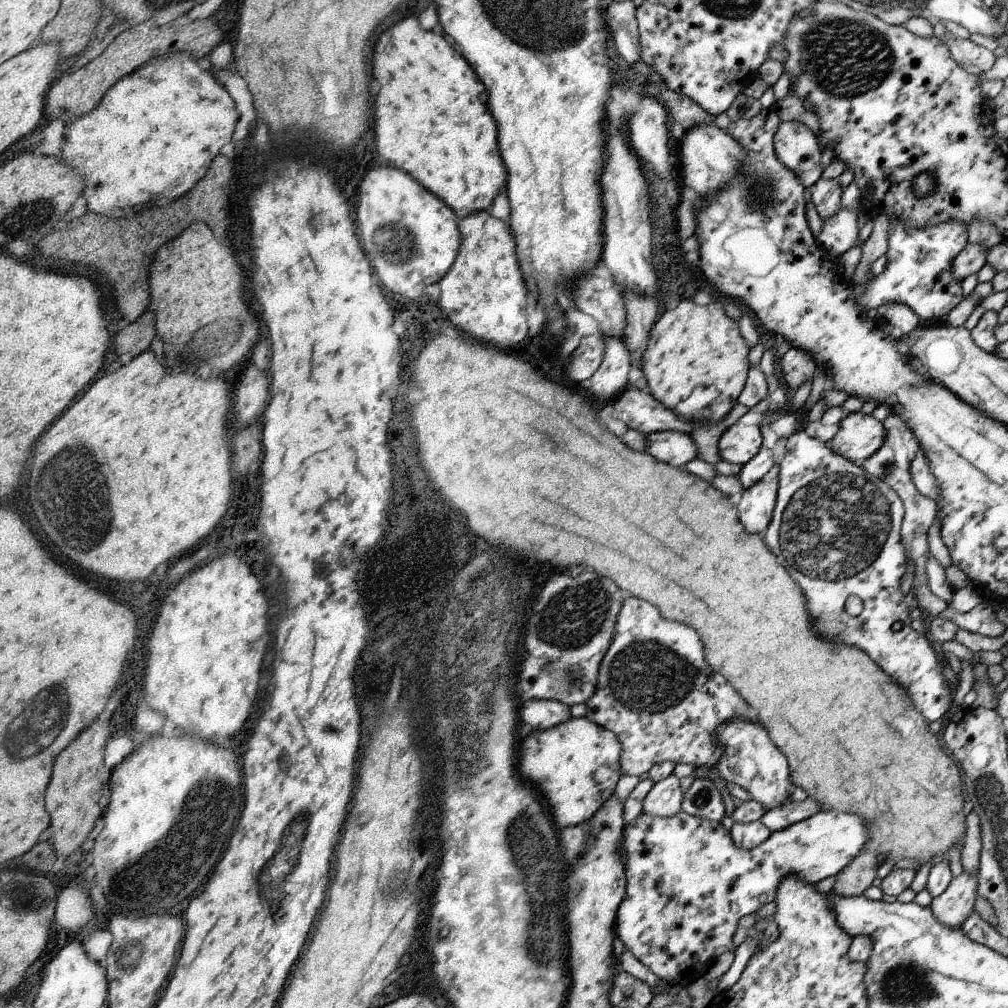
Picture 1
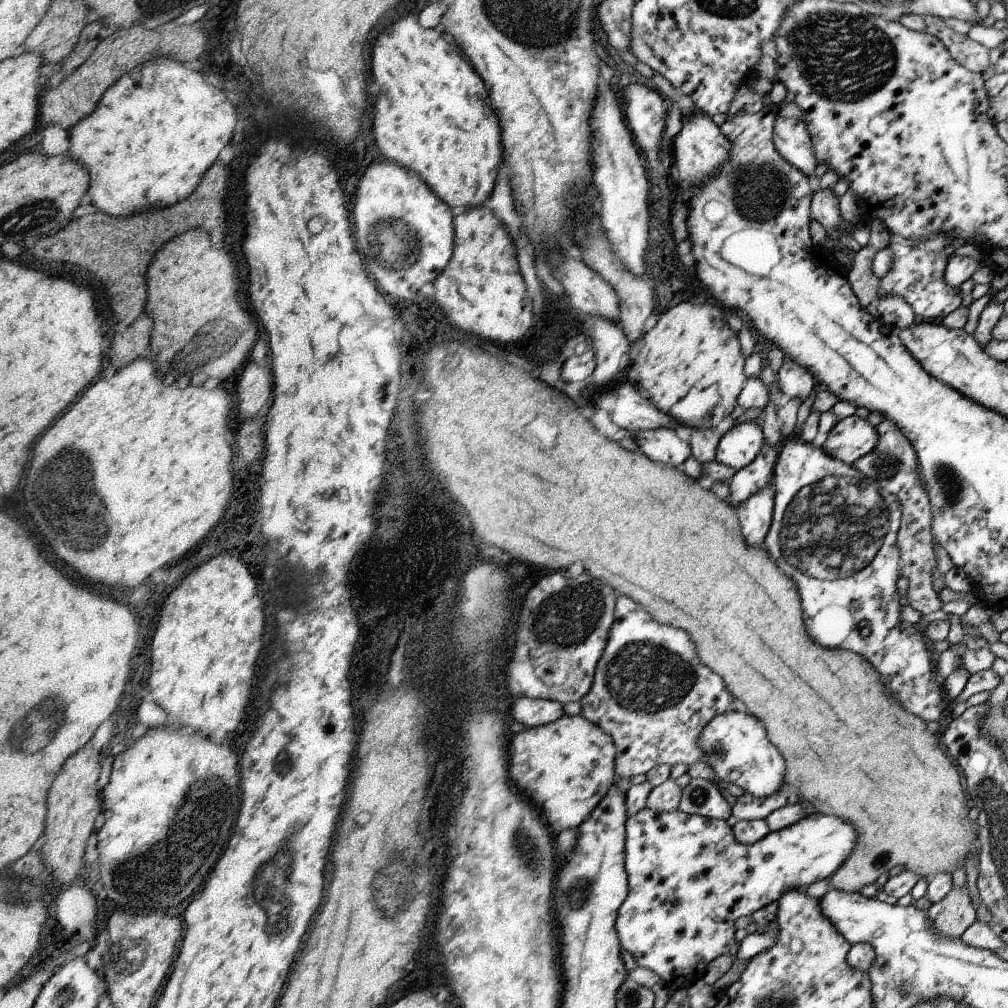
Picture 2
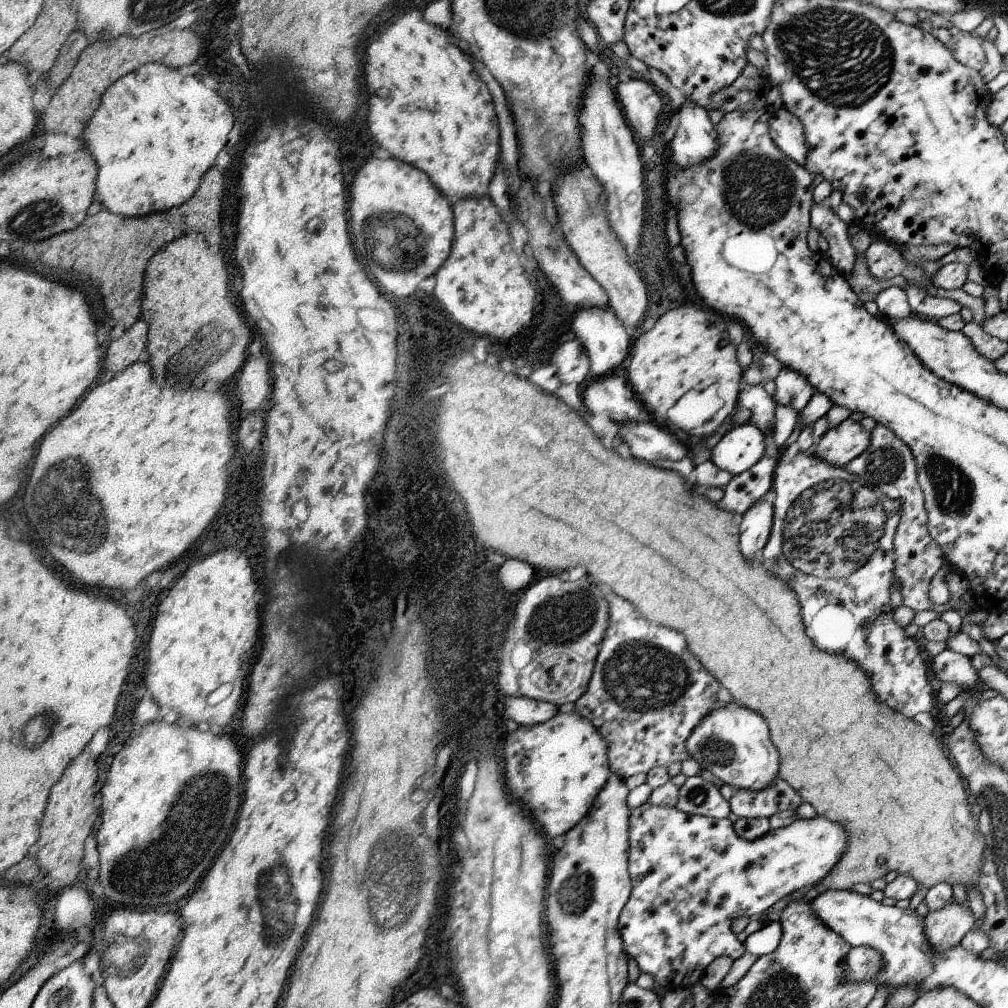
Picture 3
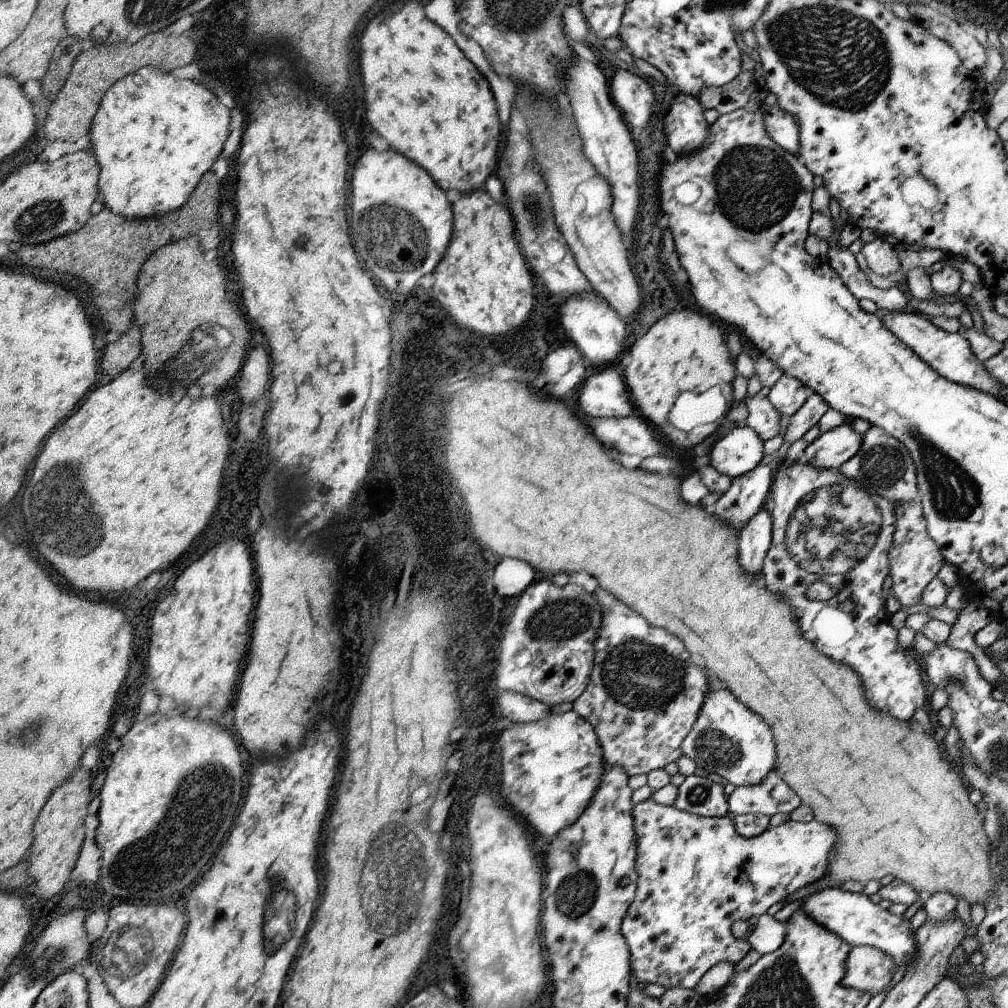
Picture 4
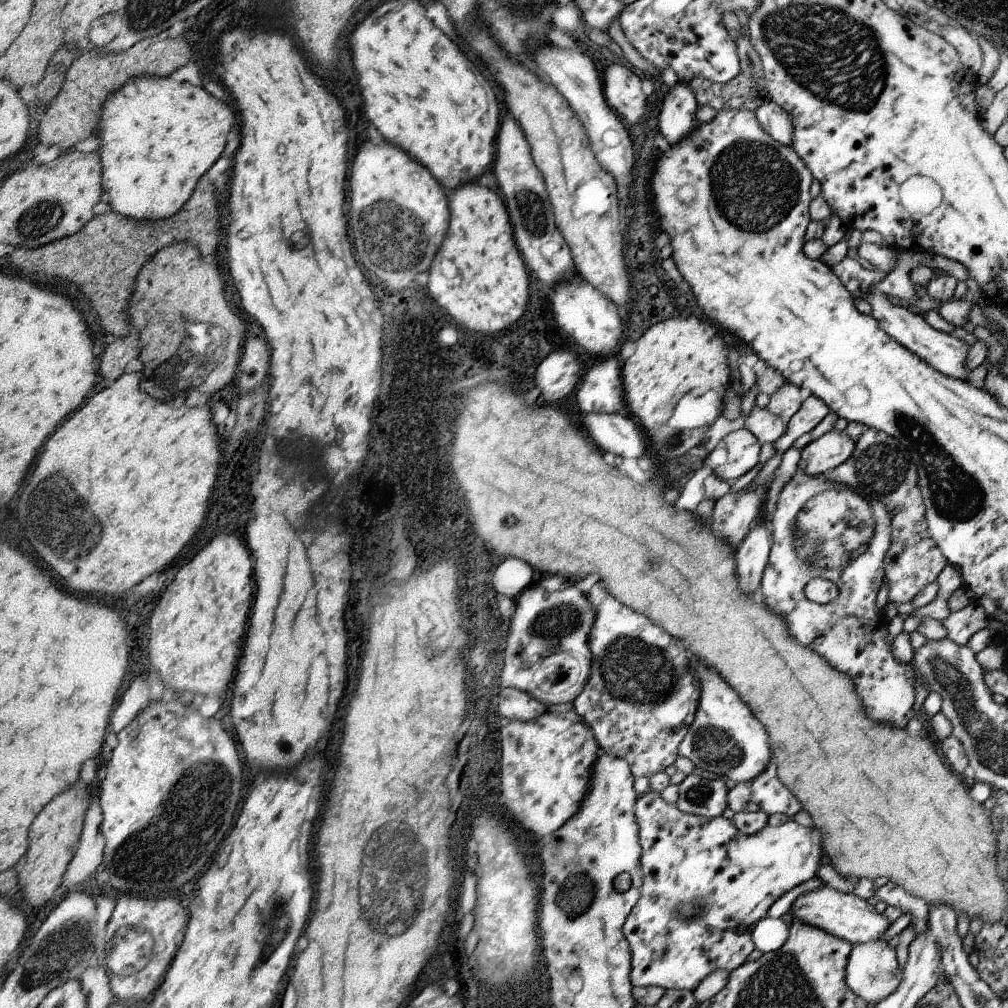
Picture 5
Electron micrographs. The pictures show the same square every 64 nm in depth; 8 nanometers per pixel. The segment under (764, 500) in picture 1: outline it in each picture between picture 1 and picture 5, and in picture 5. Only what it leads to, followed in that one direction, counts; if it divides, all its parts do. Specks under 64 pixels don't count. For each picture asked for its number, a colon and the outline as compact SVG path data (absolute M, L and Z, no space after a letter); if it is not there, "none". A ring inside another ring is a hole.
2: M769 478L767 488L763 488L759 494L753 494L745 504L737 508L737 512L741 514L741 532L745 534L745 544L753 548L763 546L773 520L773 498L775 486L773 478Z
3: M763 496L737 522L739 522L739 530L741 530L739 532L741 552L745 552L745 560L749 560L749 562L757 560L759 562L759 554L771 536L773 504L769 504Z
4: M765 506L739 532L739 540L741 540L741 568L745 568L745 574L759 578L767 550L771 546L771 516L767 514Z
5: M763 514L751 526L743 544L737 548L737 576L741 576L741 592L759 594L763 570L771 560L771 532Z

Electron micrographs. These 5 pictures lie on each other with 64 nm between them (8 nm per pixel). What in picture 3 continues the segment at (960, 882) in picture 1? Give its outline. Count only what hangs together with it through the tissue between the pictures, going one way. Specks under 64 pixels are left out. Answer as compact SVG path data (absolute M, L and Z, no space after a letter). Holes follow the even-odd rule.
M953 900L947 908L939 912L929 912L923 918L923 936L935 950L935 954L941 956L961 944L973 922L975 920L971 910L957 906L957 902Z

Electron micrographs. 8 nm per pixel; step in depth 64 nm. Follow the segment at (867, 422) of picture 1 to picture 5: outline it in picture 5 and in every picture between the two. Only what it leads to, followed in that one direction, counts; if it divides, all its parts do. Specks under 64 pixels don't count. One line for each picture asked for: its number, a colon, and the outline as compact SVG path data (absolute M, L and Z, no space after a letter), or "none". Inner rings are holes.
2: M849 416L829 430L821 448L833 460L843 462L845 466L853 466L853 462L875 448L877 440L877 428L873 428L867 420Z
3: M845 420L835 428L829 428L821 440L809 448L809 456L815 456L821 462L827 462L829 466L843 468L853 458L861 456L861 452L867 450L871 432L865 432L859 422Z
4: M841 424L825 434L819 434L807 444L799 464L809 464L817 470L839 470L841 464L851 460L861 446L861 436L851 430L851 424Z
5: M827 432L815 442L801 448L801 458L797 462L797 470L807 476L825 476L835 470L839 464L851 458L855 450L855 442L843 432Z

